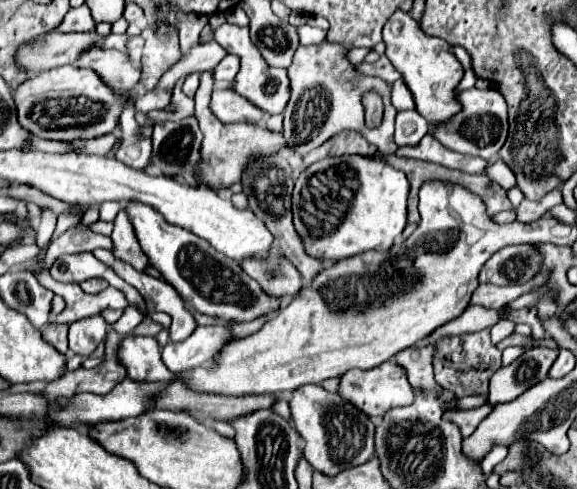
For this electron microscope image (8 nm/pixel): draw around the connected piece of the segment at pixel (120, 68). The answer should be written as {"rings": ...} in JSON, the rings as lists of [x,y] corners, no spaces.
{"rings":[[[95,47],[95,51],[85,51],[77,59],[77,65],[103,75],[103,79],[107,79],[107,83],[111,83],[115,91],[125,91],[127,87],[133,87],[135,83],[139,83],[141,77],[141,67],[135,67],[127,53],[115,49]]]}

